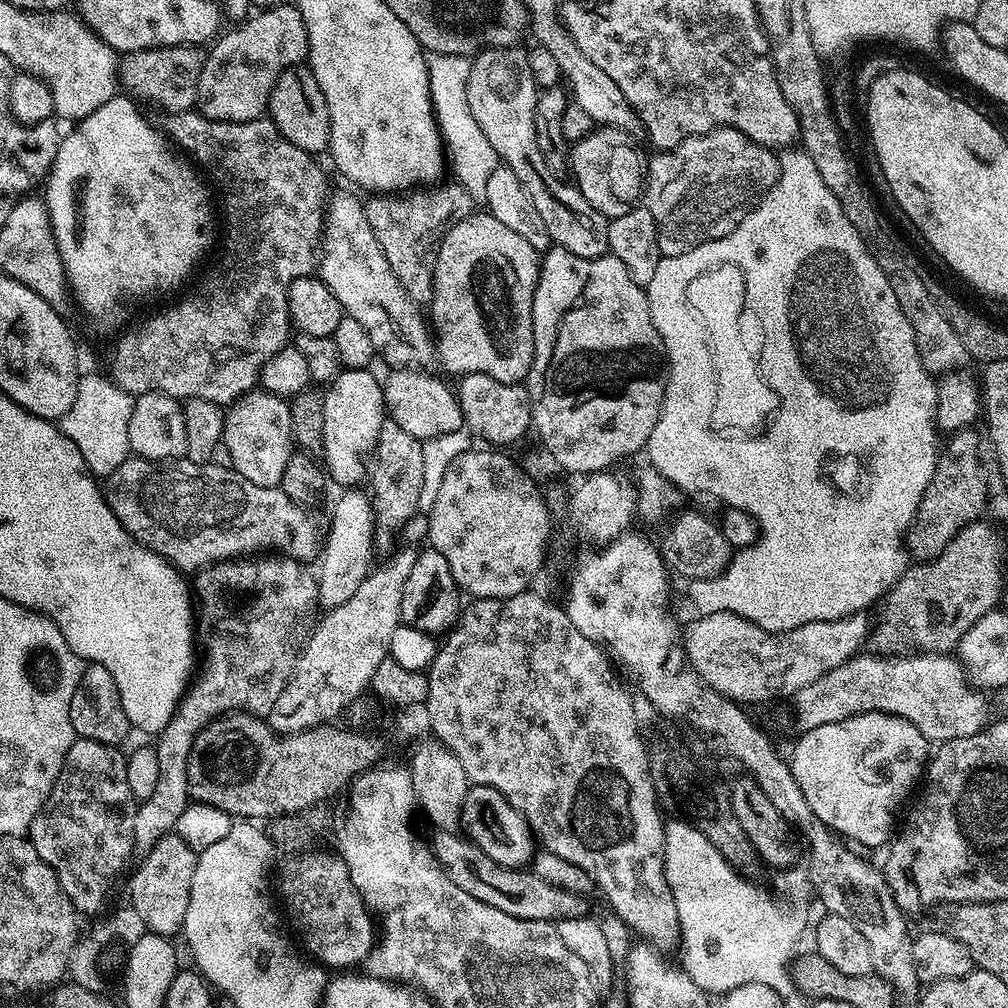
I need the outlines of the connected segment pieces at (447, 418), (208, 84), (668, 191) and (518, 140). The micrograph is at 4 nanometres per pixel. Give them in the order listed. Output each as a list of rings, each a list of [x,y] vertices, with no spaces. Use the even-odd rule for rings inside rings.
[[[396,368],[388,377],[383,377],[382,387],[387,415],[416,440],[423,442],[431,436],[461,431],[463,416],[455,391],[430,373],[416,368]]]
[[[284,4],[277,12],[264,12],[261,16],[250,17],[245,24],[230,29],[222,36],[207,49],[208,56],[206,52],[203,57],[196,79],[195,107],[208,120],[225,120],[227,124],[255,120],[262,112],[262,92],[256,89],[256,67],[259,66],[264,51],[271,44],[284,44],[284,50],[290,59],[305,59],[308,35],[304,29],[304,20],[300,17],[300,9]]]
[[[731,126],[689,134],[671,150],[660,150],[655,155],[646,164],[642,196],[645,201],[648,199],[646,207],[657,228],[662,224],[688,224],[688,220],[712,220],[716,212],[748,200],[752,192],[761,192],[764,186],[760,184],[772,184],[773,176],[780,171],[773,149],[754,142],[748,133]]]
[[[514,48],[475,53],[476,61],[470,64],[468,80],[464,83],[464,99],[478,126],[482,126],[482,134],[486,134],[490,146],[505,165],[516,164],[516,150],[522,148],[522,140],[537,146],[538,156],[546,155],[542,137],[535,126],[538,89],[530,75],[525,53],[520,52]]]

